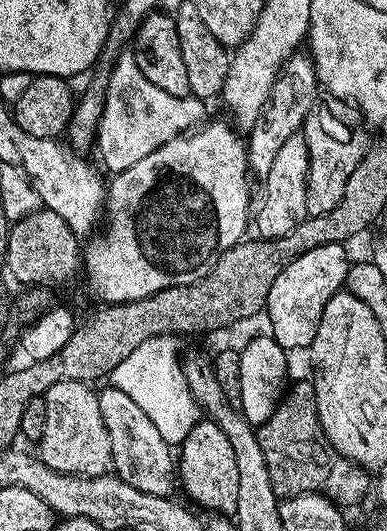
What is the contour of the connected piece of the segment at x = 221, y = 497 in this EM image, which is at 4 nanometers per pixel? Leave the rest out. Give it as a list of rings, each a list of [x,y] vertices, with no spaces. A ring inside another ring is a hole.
[[[198,420],[191,433],[179,446],[179,485],[197,505],[205,509],[213,509],[217,515],[233,515],[238,502],[238,465],[230,440],[213,420]],[[181,453],[181,457],[180,457]]]

